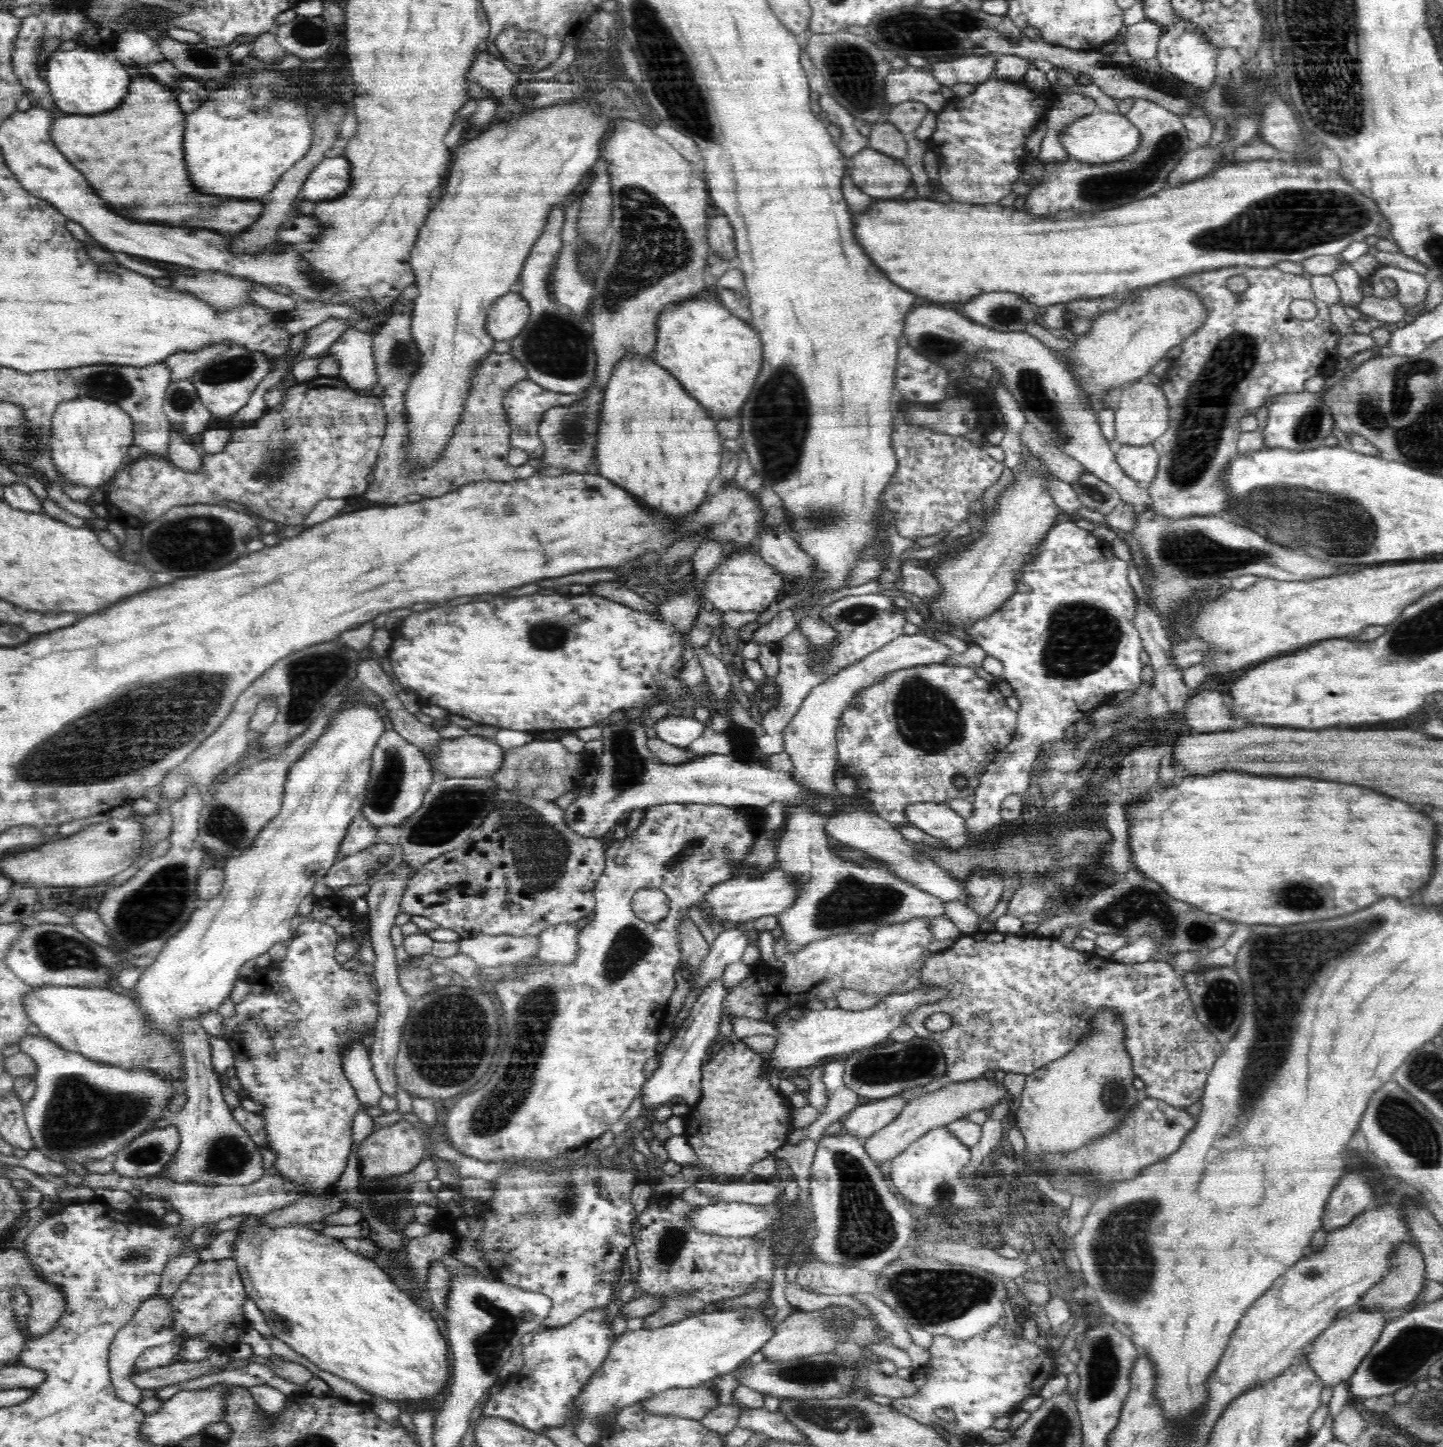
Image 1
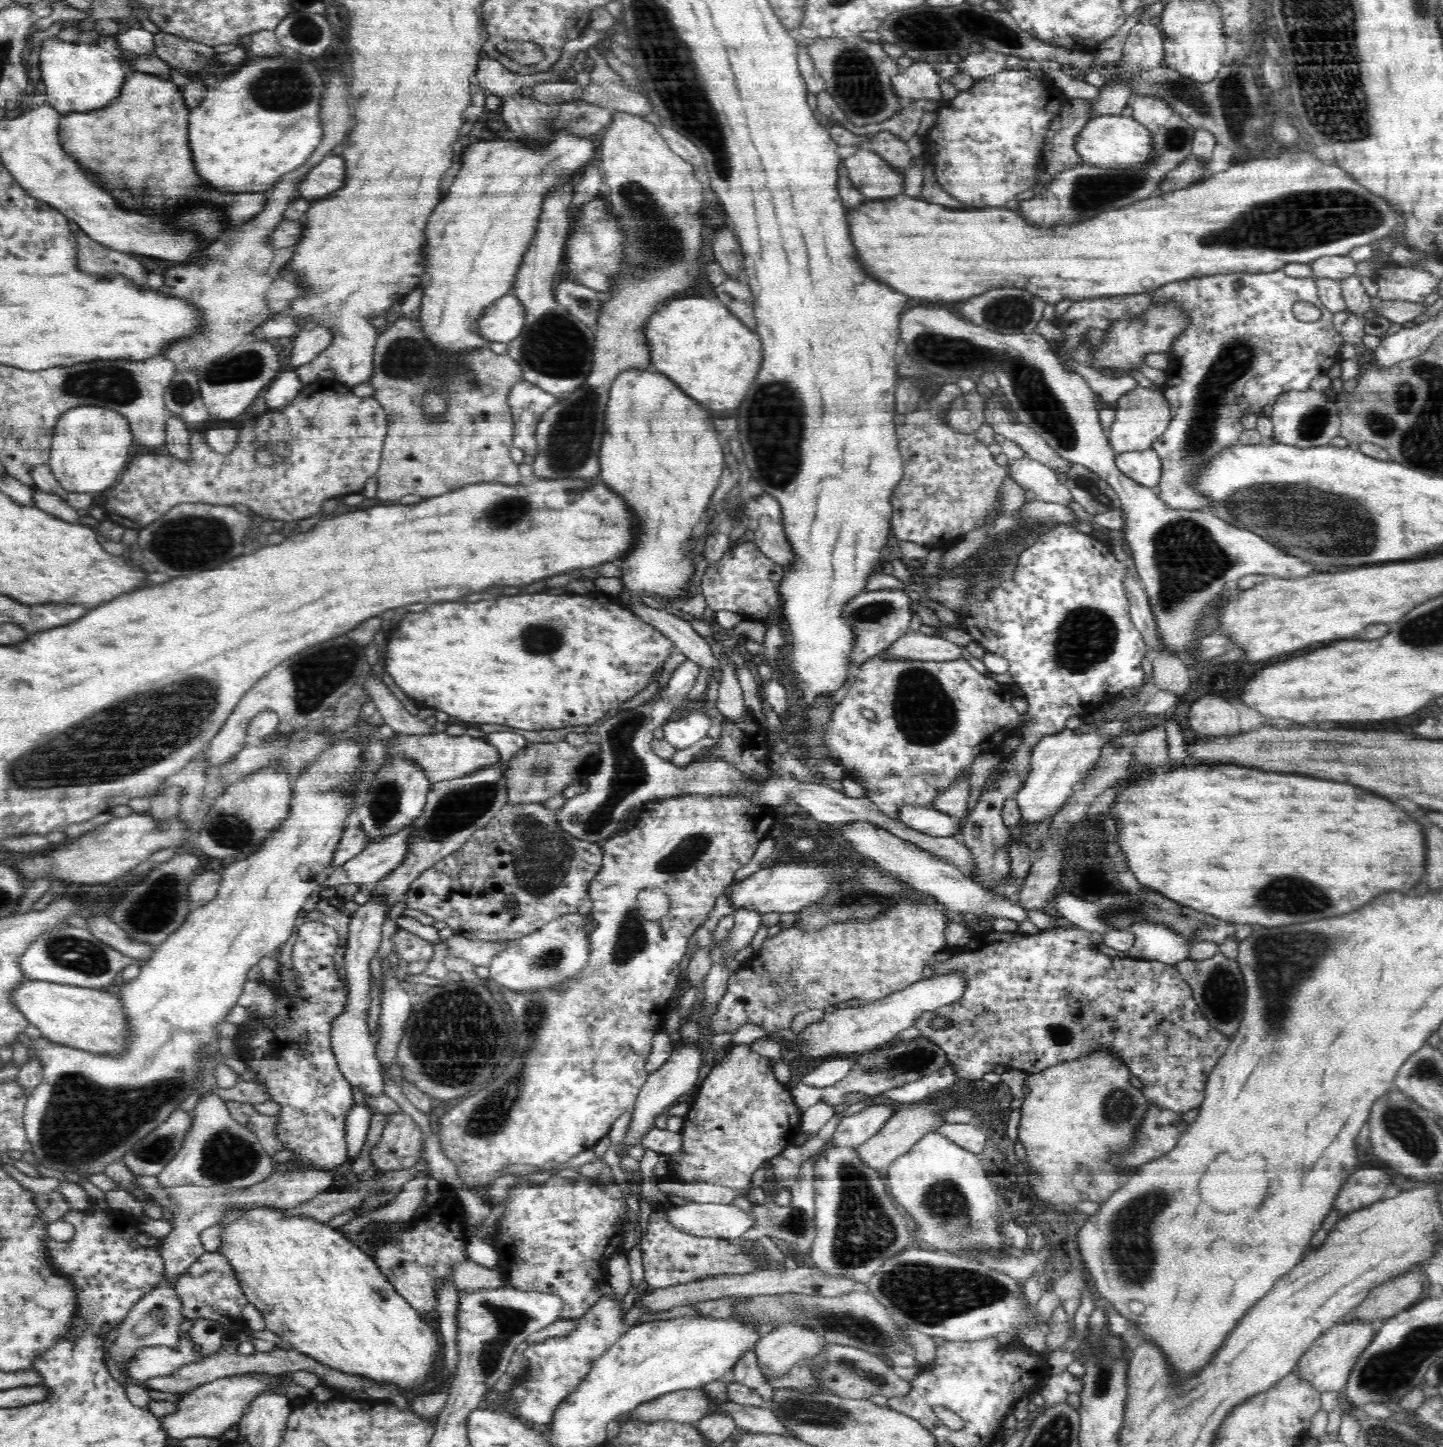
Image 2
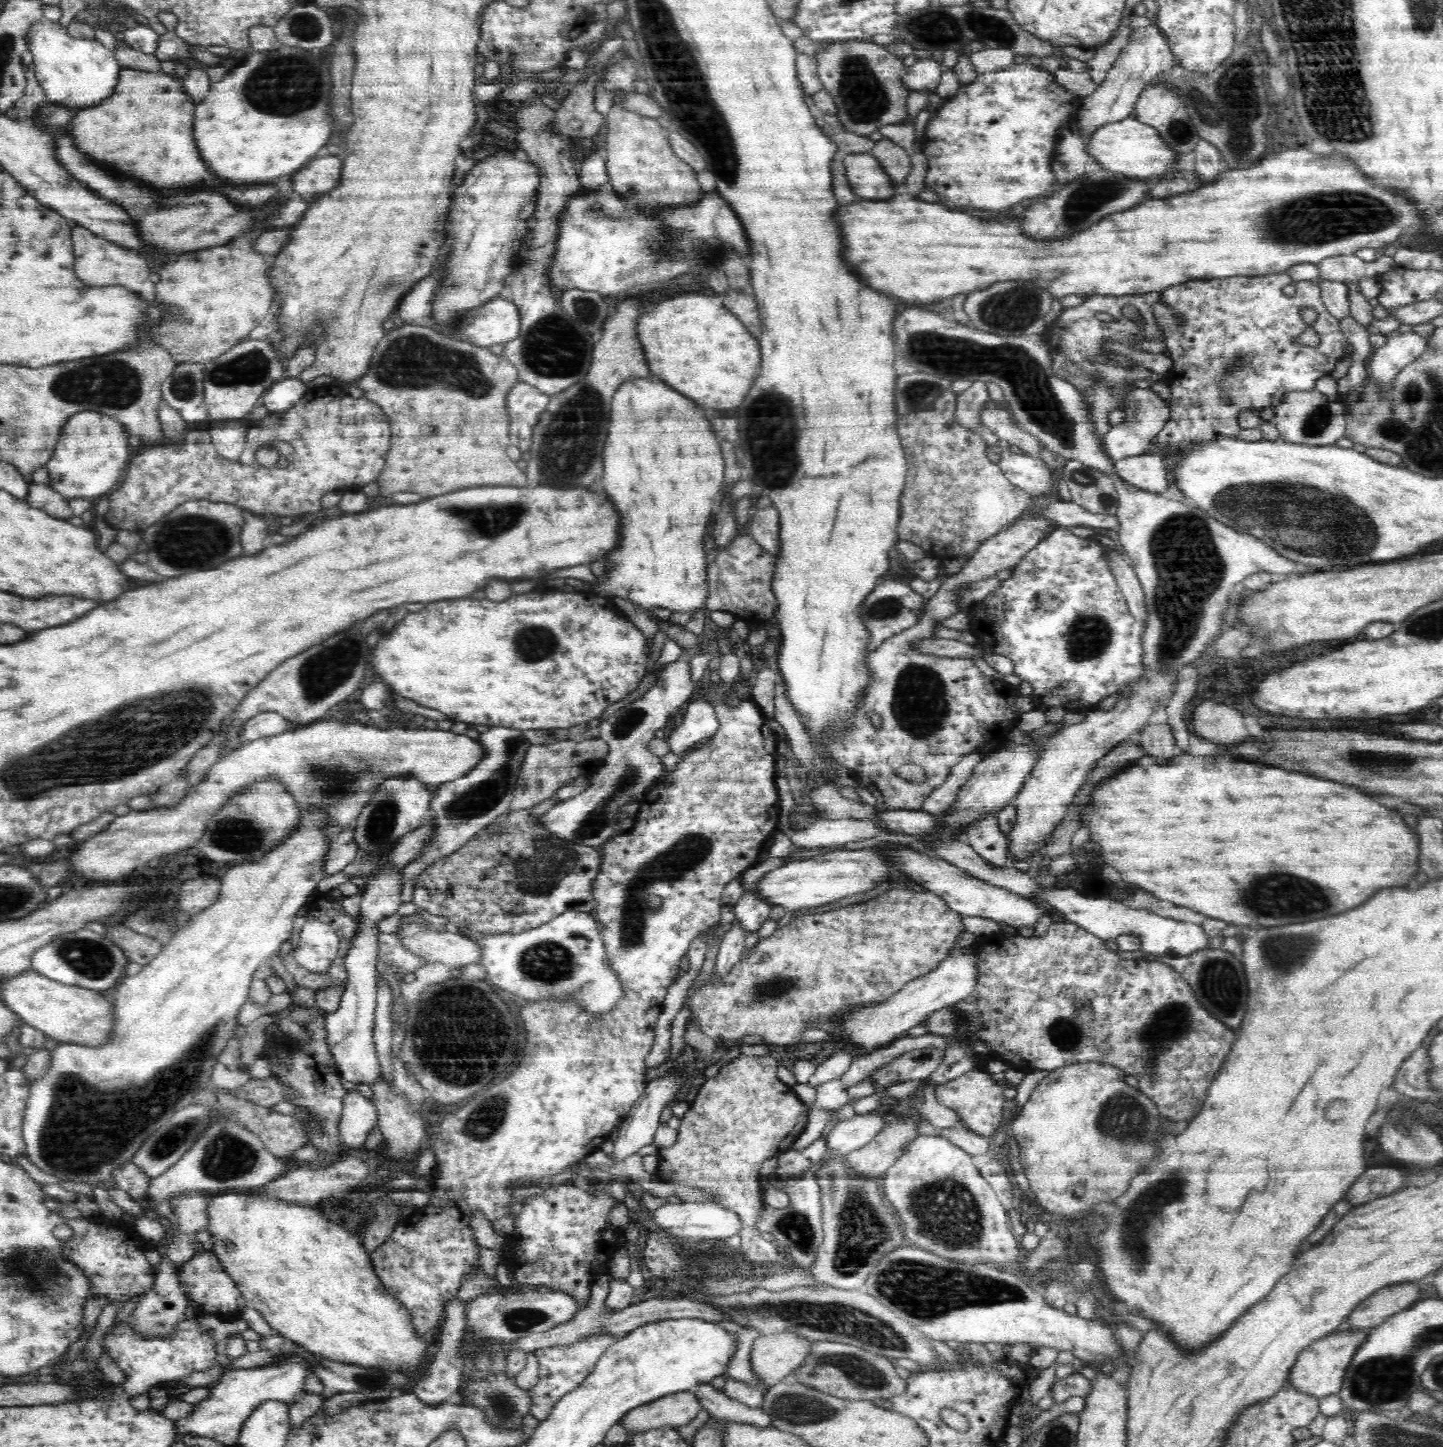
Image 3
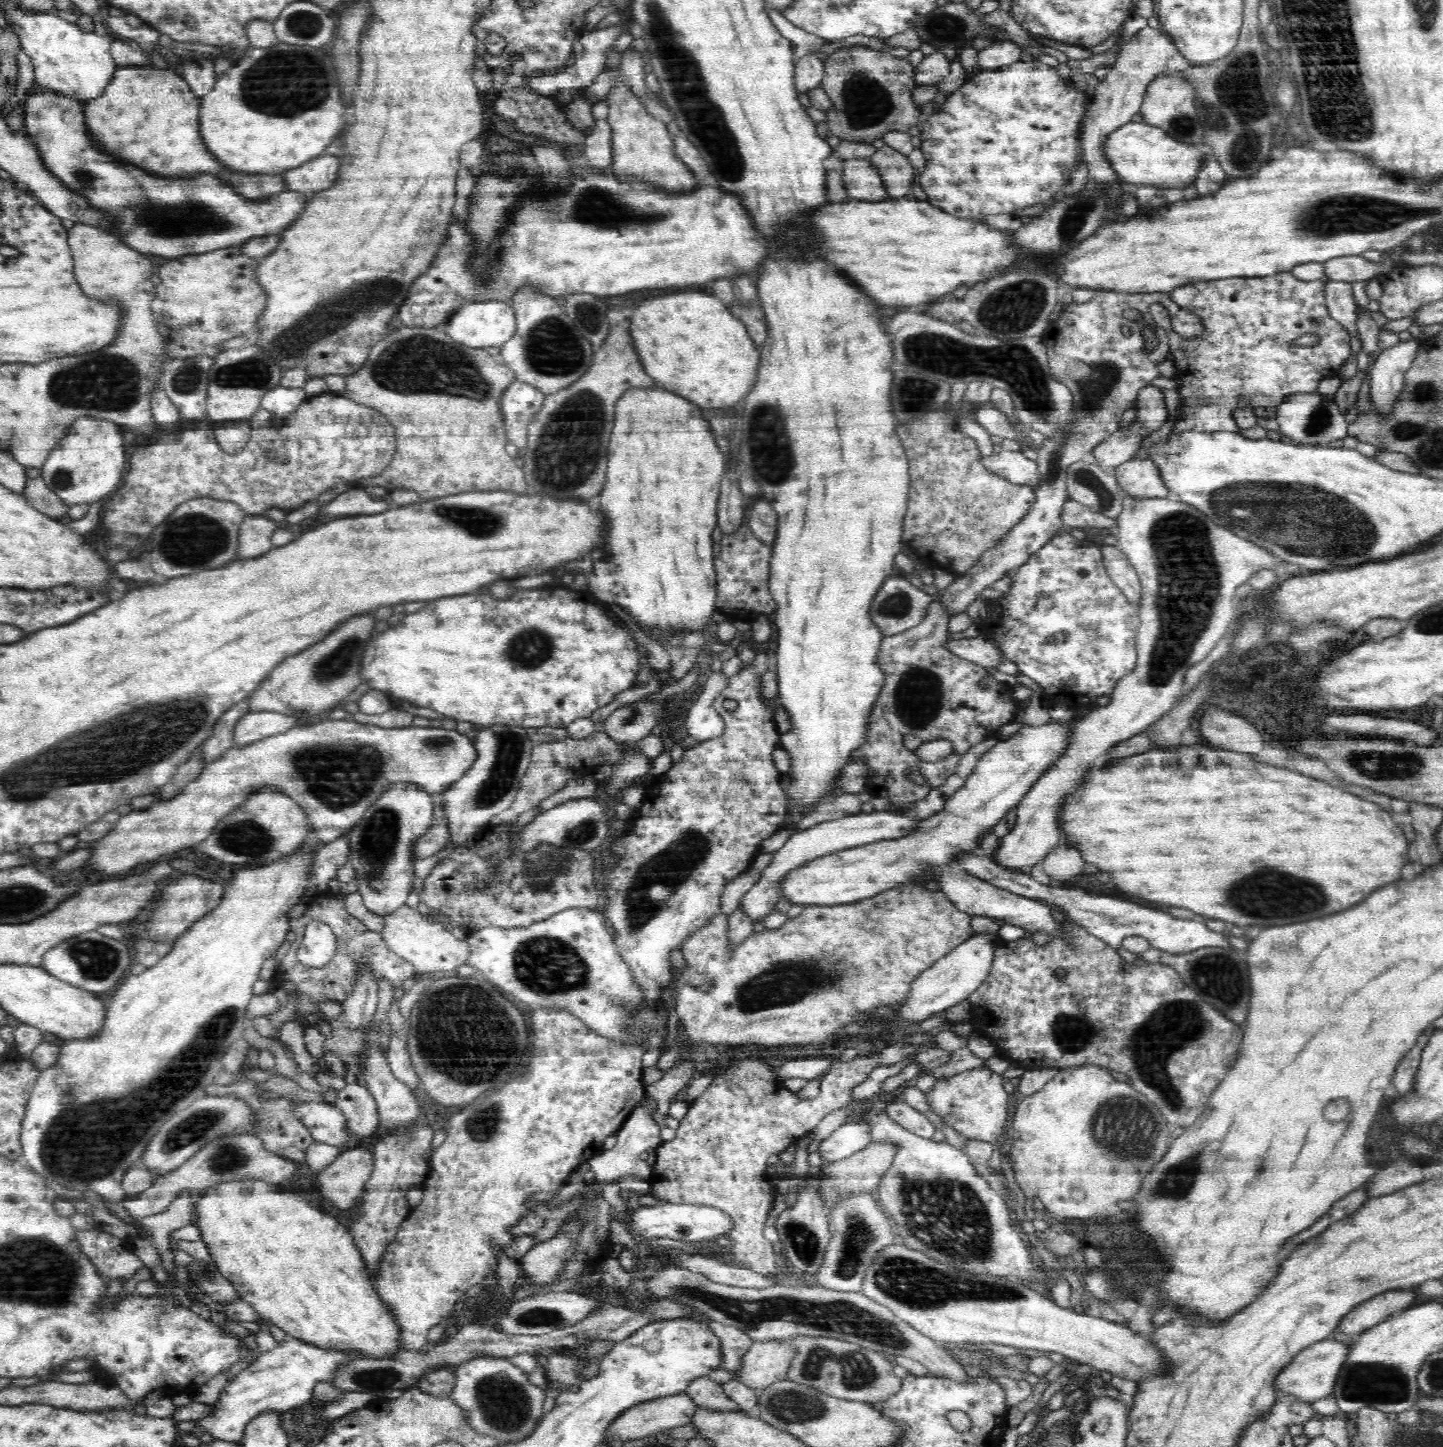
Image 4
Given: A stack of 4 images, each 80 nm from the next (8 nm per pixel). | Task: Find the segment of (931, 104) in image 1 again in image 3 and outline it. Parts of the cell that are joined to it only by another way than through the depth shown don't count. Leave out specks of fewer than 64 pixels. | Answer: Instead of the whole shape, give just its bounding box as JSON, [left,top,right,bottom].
[904,58,943,92]

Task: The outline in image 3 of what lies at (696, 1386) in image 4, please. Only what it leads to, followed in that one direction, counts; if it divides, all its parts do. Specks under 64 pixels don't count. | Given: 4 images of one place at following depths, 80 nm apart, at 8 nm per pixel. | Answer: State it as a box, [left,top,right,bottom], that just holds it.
[691,1382,773,1427]

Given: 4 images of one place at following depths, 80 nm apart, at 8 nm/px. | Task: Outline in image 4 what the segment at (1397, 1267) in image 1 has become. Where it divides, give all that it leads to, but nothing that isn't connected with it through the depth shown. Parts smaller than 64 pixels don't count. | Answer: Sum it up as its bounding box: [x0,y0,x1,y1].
[1338,1288,1414,1337]

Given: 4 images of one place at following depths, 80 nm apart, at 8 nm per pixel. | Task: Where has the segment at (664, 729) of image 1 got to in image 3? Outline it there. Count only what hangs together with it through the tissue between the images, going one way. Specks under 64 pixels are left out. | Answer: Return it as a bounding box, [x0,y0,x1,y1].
[668,695,720,755]

